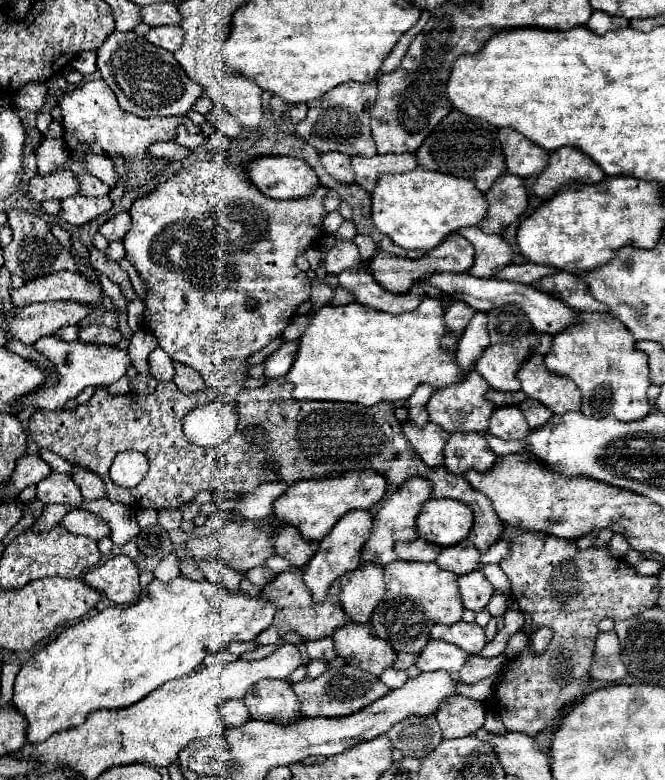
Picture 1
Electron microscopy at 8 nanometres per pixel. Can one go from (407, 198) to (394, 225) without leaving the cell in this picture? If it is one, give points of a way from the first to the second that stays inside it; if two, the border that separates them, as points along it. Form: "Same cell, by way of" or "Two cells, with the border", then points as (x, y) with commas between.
Same cell, by way of (397, 211)

